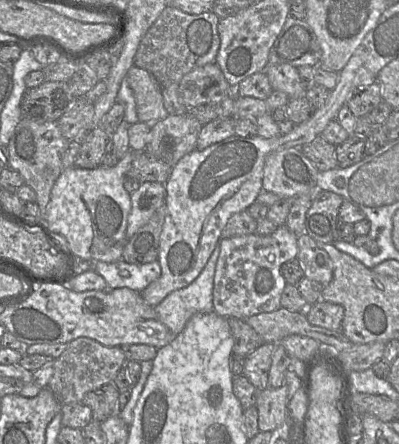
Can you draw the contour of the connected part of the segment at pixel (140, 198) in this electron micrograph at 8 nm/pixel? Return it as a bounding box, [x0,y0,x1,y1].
[125,182,166,241]

